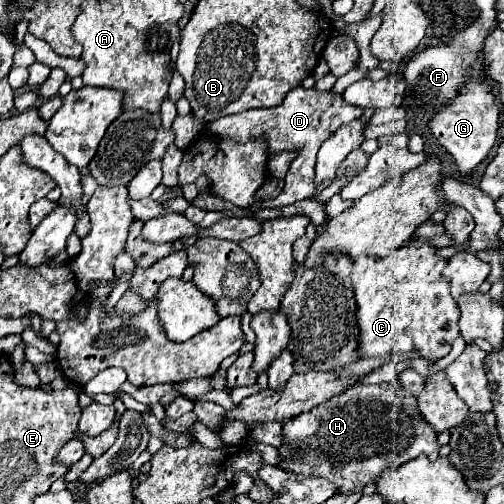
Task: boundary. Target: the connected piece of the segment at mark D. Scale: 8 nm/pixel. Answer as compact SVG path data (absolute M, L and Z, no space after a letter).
M295 87L287 93L287 97L283 99L281 105L277 107L269 107L269 109L249 109L237 115L229 115L229 117L221 117L217 121L213 121L209 127L211 131L215 131L217 135L227 135L233 137L237 141L249 141L249 139L259 139L265 137L269 141L269 157L277 151L291 151L291 149L299 149L297 159L291 163L289 173L285 177L285 187L281 191L279 197L275 199L267 199L263 201L265 207L285 207L291 205L295 201L303 201L309 199L315 191L313 187L313 171L315 171L315 157L317 151L321 147L321 143L335 133L341 125L361 117L361 109L351 107L343 101L341 95L333 93L333 91L319 91L319 89L305 89L305 87Z

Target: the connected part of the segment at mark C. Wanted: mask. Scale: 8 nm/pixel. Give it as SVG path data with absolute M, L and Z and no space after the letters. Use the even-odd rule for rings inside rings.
M411 239L407 245L391 251L387 257L373 259L371 255L359 255L351 271L351 281L357 299L357 323L359 323L359 357L389 355L389 353L411 353L417 351L431 363L439 361L451 351L453 341L459 337L459 311L457 303L449 293L449 279L445 279L443 269L447 259L437 255L437 247L427 239Z

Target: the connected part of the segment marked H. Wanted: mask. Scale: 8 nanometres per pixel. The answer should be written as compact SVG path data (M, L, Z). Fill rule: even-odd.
M395 383L357 385L341 395L335 395L327 403L291 419L283 427L283 437L285 441L279 447L281 467L285 471L301 473L307 477L325 477L339 487L339 493L363 491L363 487L375 483L383 471L399 467L421 453L425 453L431 461L439 457L437 433L433 427L429 427L429 423L425 423L425 419L421 419L421 413L417 411L417 397Z

